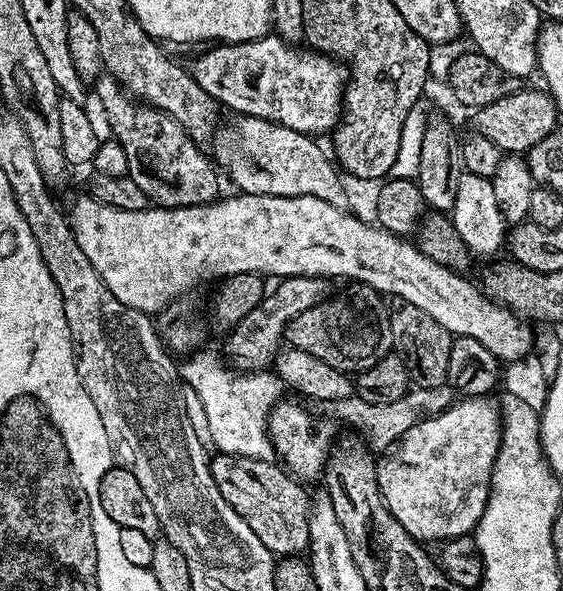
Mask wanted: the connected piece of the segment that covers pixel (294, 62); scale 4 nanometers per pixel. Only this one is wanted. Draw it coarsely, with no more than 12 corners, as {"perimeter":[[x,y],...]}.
{"perimeter":[[266,34],[194,58],[234,114],[329,134],[347,72]]}

